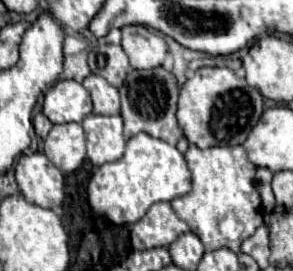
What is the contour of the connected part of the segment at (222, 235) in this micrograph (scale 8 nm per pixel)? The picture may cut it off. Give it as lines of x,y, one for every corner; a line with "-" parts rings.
190,145
184,157
188,169
192,171
192,191
172,199
172,209
188,223
190,231
200,237
206,251
216,251
222,247
240,251
240,243
263,223
262,201
254,185
256,167
250,163
242,145
210,149

